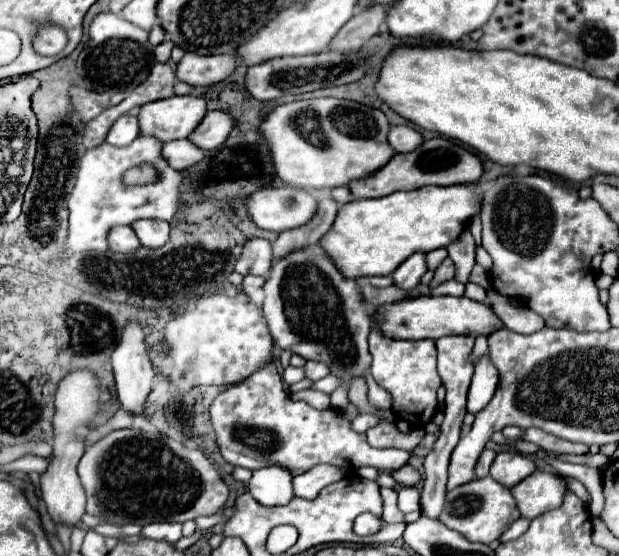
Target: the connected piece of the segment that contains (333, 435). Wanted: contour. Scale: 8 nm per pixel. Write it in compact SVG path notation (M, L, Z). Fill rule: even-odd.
M271 362L269 366L261 368L257 374L251 374L247 380L229 386L227 390L223 390L211 404L211 424L217 436L217 446L221 456L233 464L233 466L243 466L249 470L257 470L257 468L265 468L271 464L283 466L287 470L291 470L293 474L301 474L311 470L317 464L333 464L333 466L341 466L347 470L355 470L359 466L373 466L377 470L395 470L401 468L409 458L409 452L405 450L389 448L373 448L367 444L365 434L357 434L351 430L351 424L343 418L341 412L337 410L315 410L311 408L307 402L293 402L289 398L289 392L281 386L281 376L275 368L275 364Z

